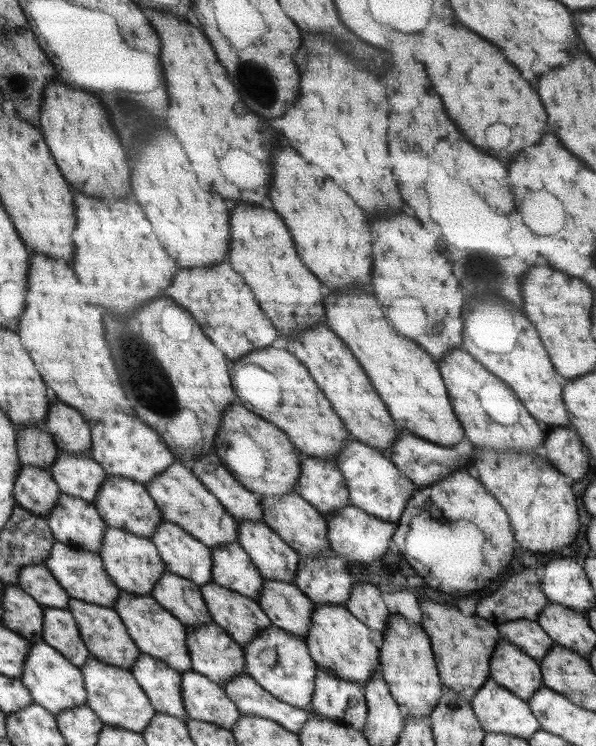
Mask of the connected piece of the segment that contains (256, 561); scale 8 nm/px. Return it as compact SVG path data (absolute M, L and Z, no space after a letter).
M263 522L237 523L235 542L250 558L261 579L293 585L300 556L285 545L269 526Z

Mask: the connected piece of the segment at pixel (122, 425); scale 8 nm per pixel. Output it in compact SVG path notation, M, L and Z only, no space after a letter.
M108 411L103 420L91 424L90 435L89 457L101 466L106 475L112 474L145 486L175 460L157 433L136 416Z

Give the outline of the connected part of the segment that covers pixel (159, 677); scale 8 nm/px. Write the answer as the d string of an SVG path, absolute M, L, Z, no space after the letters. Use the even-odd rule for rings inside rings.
M139 654L130 671L155 712L186 722L188 716L181 698L180 673L145 654Z

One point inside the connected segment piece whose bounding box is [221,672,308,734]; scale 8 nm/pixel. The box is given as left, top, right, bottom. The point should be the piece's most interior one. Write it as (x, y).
(249, 698)

